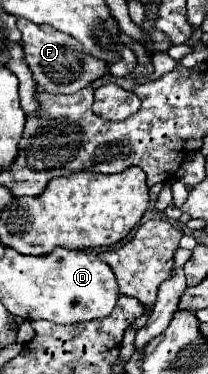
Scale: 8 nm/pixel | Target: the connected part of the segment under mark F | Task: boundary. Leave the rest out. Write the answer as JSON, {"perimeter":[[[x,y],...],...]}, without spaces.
{"perimeter":[[[19,18],[17,28],[23,34],[23,50],[25,50],[25,62],[31,68],[35,84],[51,94],[75,94],[83,88],[87,88],[91,82],[103,78],[109,68],[105,60],[89,56],[83,52],[83,44],[75,40],[69,34],[59,32],[51,24],[35,24],[31,20]]]}

